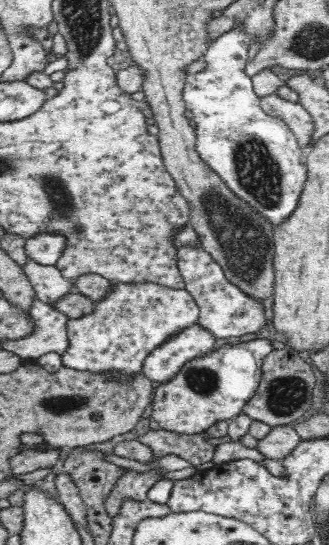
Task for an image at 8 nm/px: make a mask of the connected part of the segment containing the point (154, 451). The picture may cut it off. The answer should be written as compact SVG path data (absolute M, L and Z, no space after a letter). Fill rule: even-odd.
M151 429L137 433L136 440L149 447L151 458L147 463L164 459L166 455L176 455L197 467L201 463L212 462L218 446L208 442L205 432L197 434L176 434L165 429Z

